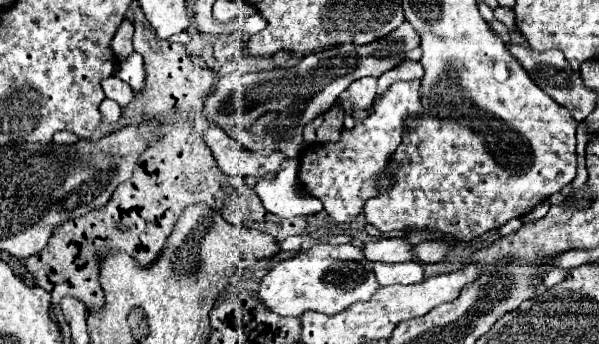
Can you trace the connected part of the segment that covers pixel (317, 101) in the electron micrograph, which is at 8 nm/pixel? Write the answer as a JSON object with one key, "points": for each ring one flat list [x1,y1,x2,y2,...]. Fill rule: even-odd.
{"points":[[404,20,394,32,366,46,340,44,304,56,302,62,294,68,280,68,272,72,250,72,238,76,236,80,232,80,232,76,226,76,216,84,214,92,204,102,204,116,210,122,218,124,226,134,236,138,246,148,262,150,264,154,280,150,290,158,298,158,302,150,302,128,314,116,328,110,338,100,338,96,348,88,350,82,364,76,378,78,382,72,398,66,404,60,404,54,418,46,420,38,416,30],[272,108,280,108,280,120,272,124,272,132,268,132,264,140,252,140,248,136,248,124,256,116,262,116]]}

